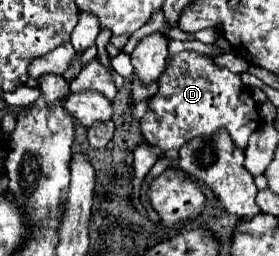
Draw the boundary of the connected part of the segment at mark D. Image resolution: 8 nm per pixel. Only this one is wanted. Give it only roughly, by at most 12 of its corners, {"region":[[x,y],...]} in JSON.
{"region":[[171,57],[141,119],[175,151],[227,129],[245,149],[257,103],[237,73]]}

